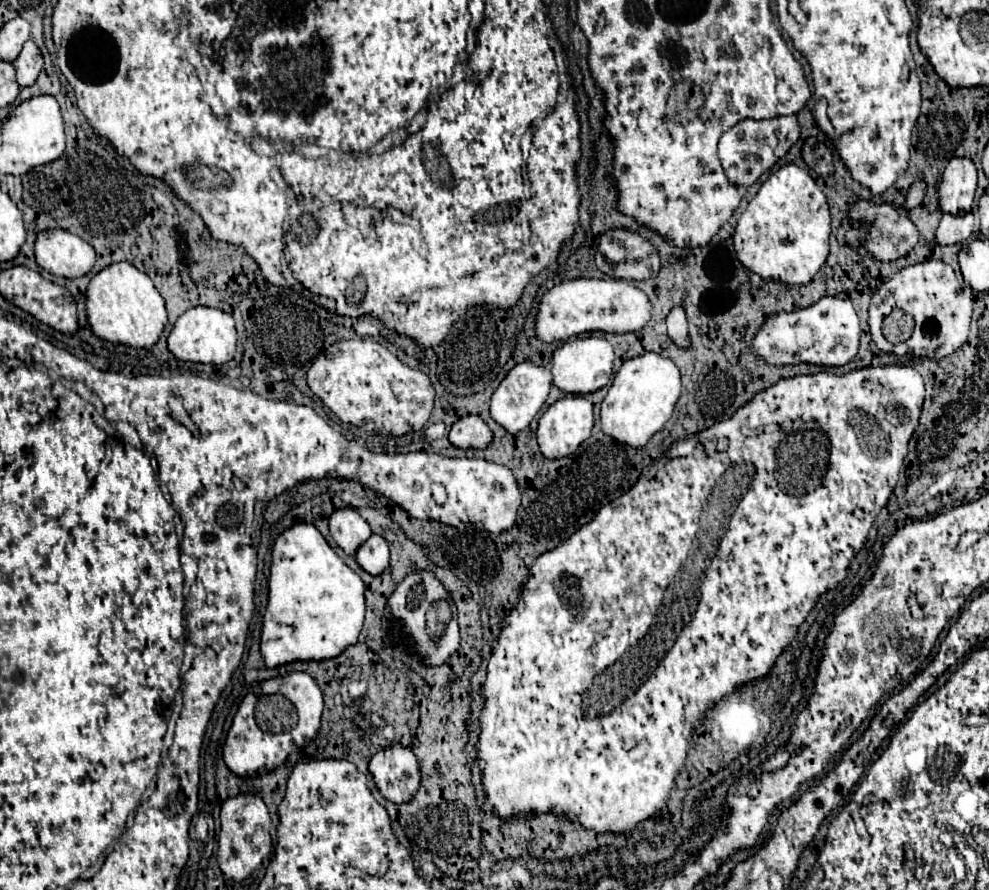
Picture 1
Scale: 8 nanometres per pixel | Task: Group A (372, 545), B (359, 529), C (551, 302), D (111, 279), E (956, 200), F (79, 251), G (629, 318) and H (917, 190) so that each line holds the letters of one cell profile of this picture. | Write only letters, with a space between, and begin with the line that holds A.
A
B
C G
D
E
F
H

